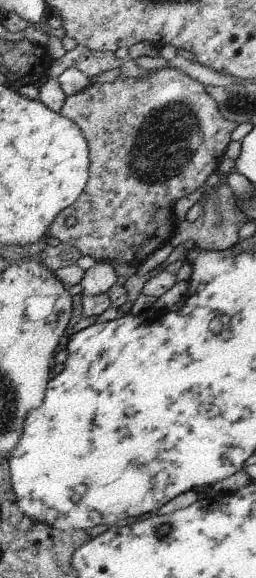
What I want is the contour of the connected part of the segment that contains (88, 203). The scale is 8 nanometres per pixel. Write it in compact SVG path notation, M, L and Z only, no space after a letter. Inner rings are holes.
M168 68L156 70L156 72L152 72L146 78L126 78L122 76L115 82L110 82L110 84L98 82L89 84L82 92L67 96L59 114L72 120L80 128L84 138L86 138L88 154L90 154L90 174L88 174L88 182L84 186L84 192L80 194L80 198L74 204L68 206L68 208L64 208L58 214L58 218L54 218L52 224L48 224L48 230L46 230L47 240L64 240L64 243L75 246L76 250L80 251L80 254L89 255L97 261L109 263L110 265L122 261L138 266L148 256L170 244L177 222L176 217L173 216L176 202L198 191L200 186L204 184L204 180L208 178L208 174L216 172L220 160L225 156L225 152L231 142L231 135L238 126L236 122L227 120L223 114L220 114L218 104L206 92L204 85L200 84L197 80L192 80L190 76L181 71ZM67 216L72 216L76 219L74 226L66 226Z

